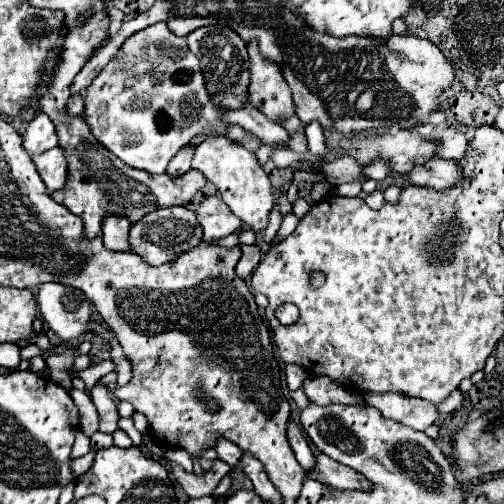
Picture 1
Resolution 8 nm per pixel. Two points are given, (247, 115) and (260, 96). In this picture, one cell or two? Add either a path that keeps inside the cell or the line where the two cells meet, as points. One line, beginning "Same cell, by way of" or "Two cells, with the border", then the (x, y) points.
Two cells, with the border (247, 96), (251, 99), (251, 102), (259, 110), (262, 110), (267, 115), (267, 118), (269, 118), (269, 120), (272, 120), (276, 123), (279, 122)

